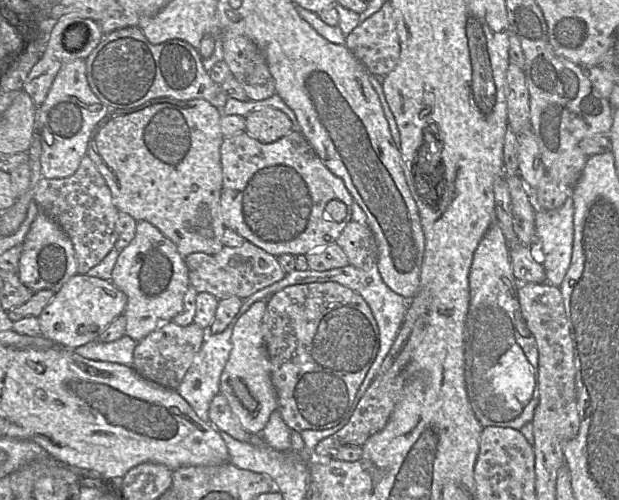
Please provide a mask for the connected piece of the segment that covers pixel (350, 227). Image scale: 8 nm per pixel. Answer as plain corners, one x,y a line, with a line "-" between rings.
350,220
335,243
346,254
350,265
368,268
377,264
377,245
368,226

